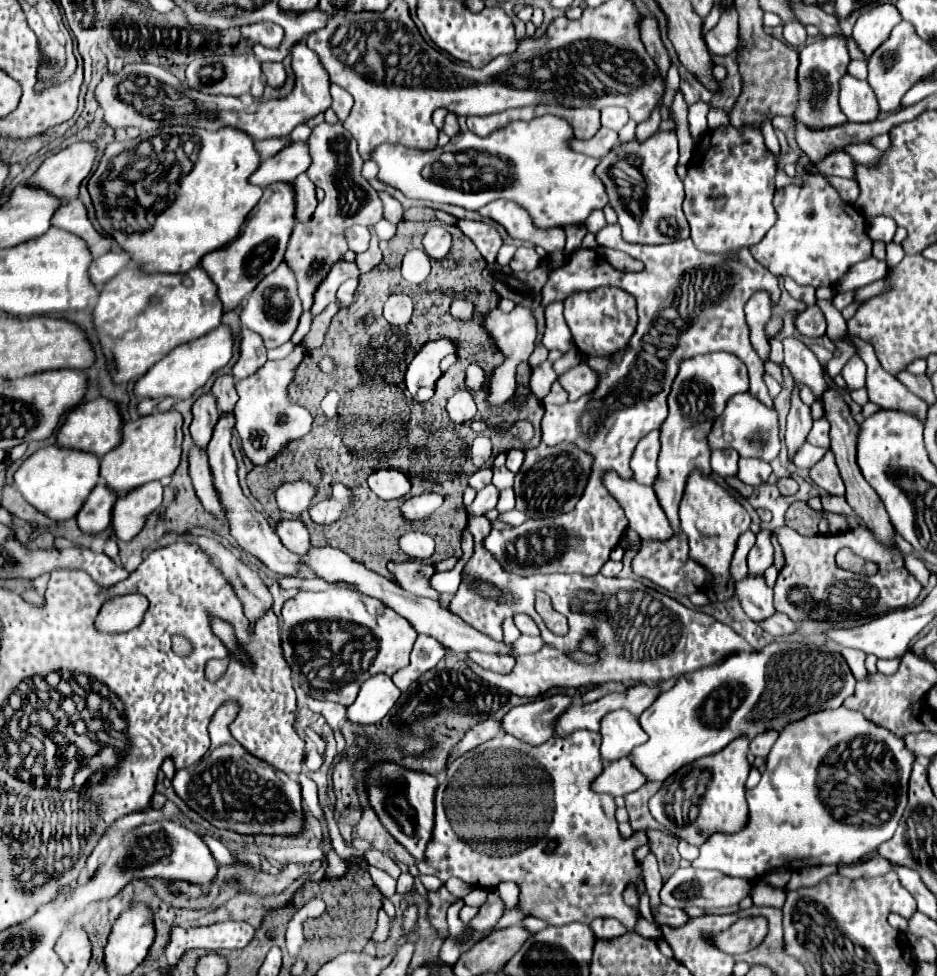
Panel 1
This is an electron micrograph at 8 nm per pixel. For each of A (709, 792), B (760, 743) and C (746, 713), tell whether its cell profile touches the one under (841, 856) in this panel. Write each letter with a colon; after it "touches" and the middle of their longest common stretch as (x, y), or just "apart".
A: touches (733, 832)
B: touches (772, 745)
C: touches (809, 715)

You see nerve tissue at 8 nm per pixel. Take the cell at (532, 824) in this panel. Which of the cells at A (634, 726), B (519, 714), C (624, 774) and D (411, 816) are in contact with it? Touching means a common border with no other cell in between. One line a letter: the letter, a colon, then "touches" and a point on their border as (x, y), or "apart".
A: touches (599, 748)
B: touches (526, 741)
C: touches (600, 790)
D: touches (425, 850)

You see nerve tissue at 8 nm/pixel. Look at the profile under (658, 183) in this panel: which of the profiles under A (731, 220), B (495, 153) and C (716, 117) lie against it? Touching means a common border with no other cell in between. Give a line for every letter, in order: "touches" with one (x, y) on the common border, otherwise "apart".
A: touches (683, 210)
B: touches (602, 181)
C: apart

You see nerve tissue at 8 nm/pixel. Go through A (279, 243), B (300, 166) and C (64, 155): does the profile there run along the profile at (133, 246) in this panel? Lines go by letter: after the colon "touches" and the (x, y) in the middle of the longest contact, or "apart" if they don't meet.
A: touches (239, 230)
B: touches (253, 174)
C: touches (95, 166)

